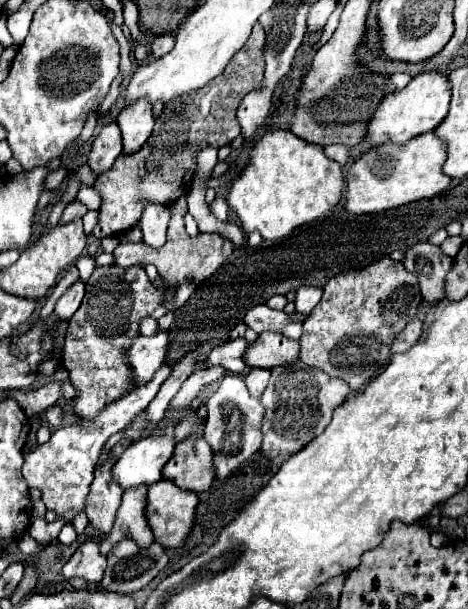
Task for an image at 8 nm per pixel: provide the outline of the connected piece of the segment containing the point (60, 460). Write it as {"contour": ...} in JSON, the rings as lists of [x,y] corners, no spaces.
{"contour":[[[165,362],[155,372],[153,380],[149,380],[149,384],[143,384],[141,388],[135,388],[131,394],[119,398],[117,404],[109,404],[109,408],[105,408],[93,422],[77,422],[71,426],[63,426],[51,434],[49,442],[41,444],[35,452],[29,452],[25,456],[23,476],[31,488],[41,490],[43,494],[41,500],[45,502],[47,510],[75,516],[85,508],[85,498],[93,482],[93,468],[97,464],[105,440],[115,432],[121,432],[137,416],[137,412],[149,406],[149,402],[155,398],[155,394],[159,392],[161,384],[169,378],[169,374],[171,374],[171,364]]]}

